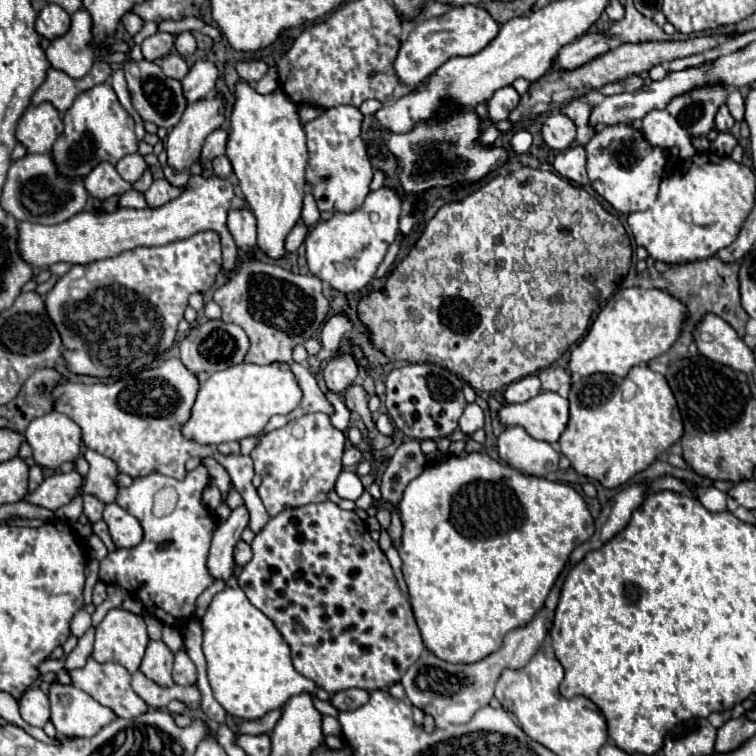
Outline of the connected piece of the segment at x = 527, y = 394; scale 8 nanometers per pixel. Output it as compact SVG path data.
M524 376L512 384L506 386L504 390L504 402L506 404L518 404L526 402L528 398L534 398L540 392L540 380L538 376Z

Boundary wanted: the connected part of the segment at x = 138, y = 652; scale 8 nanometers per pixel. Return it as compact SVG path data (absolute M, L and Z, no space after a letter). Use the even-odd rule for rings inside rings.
M114 608L96 626L92 656L98 662L122 664L128 672L136 672L148 640L150 638L146 634L142 616L136 616L122 608Z

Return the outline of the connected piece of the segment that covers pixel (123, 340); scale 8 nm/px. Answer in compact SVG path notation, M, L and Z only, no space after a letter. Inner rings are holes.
M210 230L160 248L134 248L108 260L72 266L72 270L64 274L46 296L48 316L56 322L66 348L64 356L70 362L68 370L76 374L120 378L150 364L174 344L178 322L188 306L188 296L194 292L206 292L214 284L220 268L220 236Z

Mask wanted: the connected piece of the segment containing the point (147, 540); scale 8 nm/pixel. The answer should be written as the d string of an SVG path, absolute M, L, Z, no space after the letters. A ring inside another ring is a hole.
M198 466L186 474L184 480L176 480L158 472L134 478L128 488L122 488L116 496L116 504L140 520L144 528L144 540L130 550L110 552L100 562L100 580L106 584L118 584L136 596L144 608L156 616L162 624L184 630L194 618L196 598L214 582L206 570L208 548L212 532L216 528L210 512L202 506L202 490L210 484L206 466ZM166 486L176 488L176 510L168 516L156 518L152 514L154 494Z

